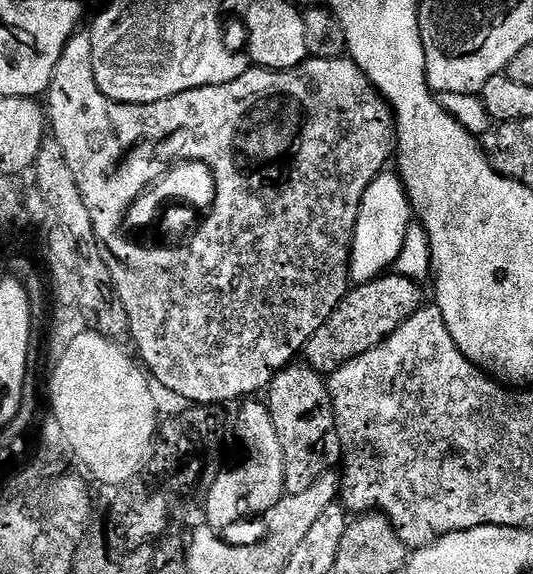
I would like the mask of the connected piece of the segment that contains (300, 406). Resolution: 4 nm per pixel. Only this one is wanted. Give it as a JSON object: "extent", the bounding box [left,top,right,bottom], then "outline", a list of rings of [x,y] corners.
{"extent":[267,366,327,494],"outline":[[[290,366],[269,384],[267,389],[267,407],[279,446],[283,448],[285,463],[285,490],[288,494],[303,494],[327,470],[327,464],[313,460],[313,379],[315,373],[308,366]]]}

